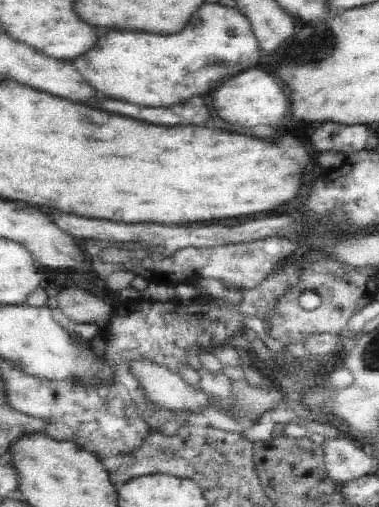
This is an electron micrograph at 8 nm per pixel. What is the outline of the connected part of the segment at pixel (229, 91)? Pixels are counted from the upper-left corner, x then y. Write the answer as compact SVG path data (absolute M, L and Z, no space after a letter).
M247 69L239 75L223 81L221 87L217 87L211 93L211 99L213 99L213 112L217 117L221 117L227 123L241 125L241 127L277 125L277 123L281 125L281 121L289 109L285 91L279 87L275 77L263 69Z

